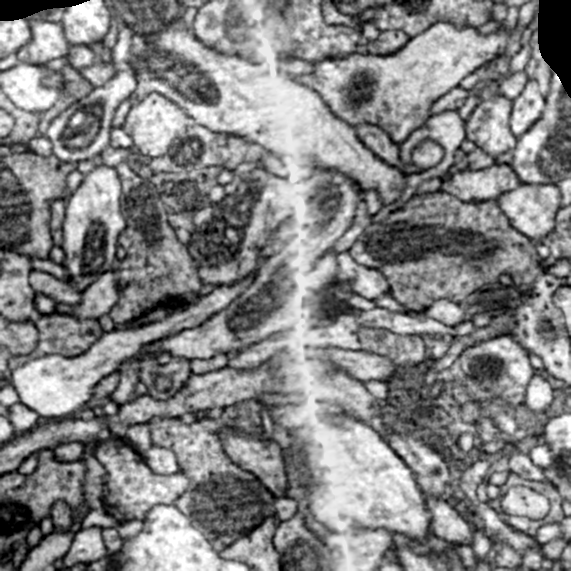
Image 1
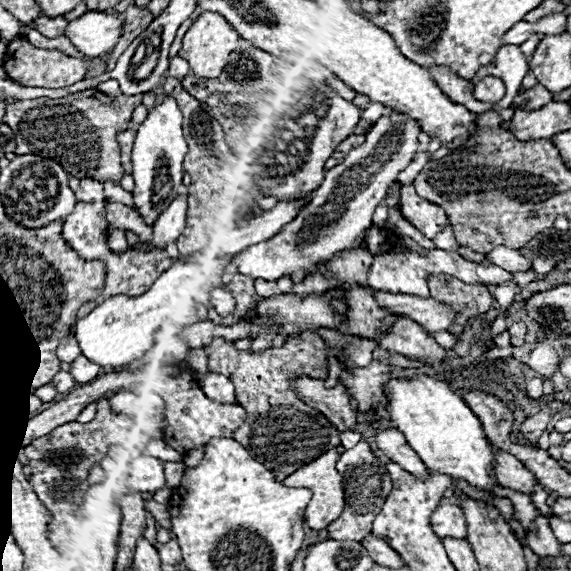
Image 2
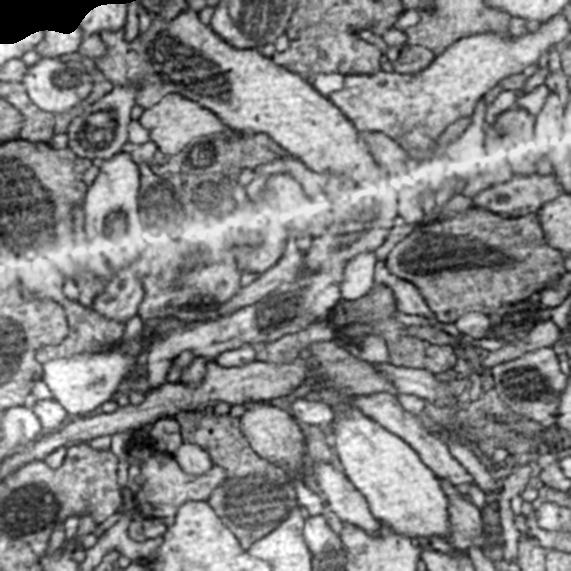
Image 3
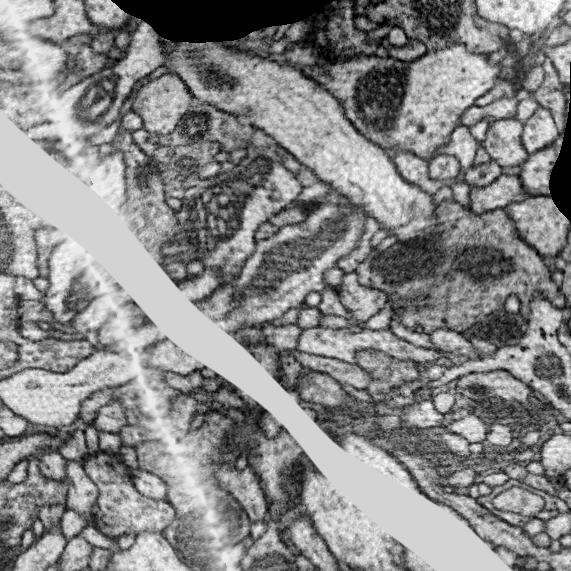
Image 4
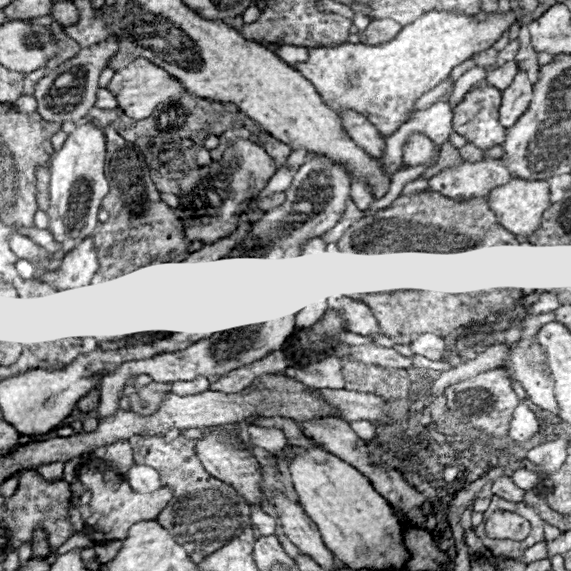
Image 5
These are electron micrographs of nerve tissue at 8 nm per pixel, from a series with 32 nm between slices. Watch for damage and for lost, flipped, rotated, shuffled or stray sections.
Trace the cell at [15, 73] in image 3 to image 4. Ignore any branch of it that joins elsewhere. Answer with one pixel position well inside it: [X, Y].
[6, 57]

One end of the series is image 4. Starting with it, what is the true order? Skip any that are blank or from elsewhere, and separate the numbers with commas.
4, 2, 1, 5, 3

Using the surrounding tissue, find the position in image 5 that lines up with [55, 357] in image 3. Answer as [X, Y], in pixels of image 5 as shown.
[8, 375]

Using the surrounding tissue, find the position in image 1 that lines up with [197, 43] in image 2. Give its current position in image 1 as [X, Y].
[142, 122]

